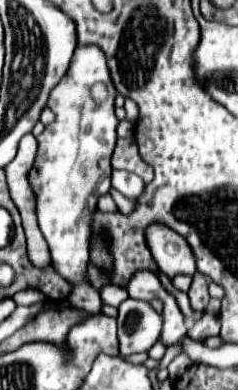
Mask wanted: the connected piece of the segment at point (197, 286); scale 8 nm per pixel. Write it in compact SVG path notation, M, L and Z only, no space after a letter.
M196 273L192 277L192 287L188 291L190 303L196 311L204 311L208 301L210 301L210 293L208 293L208 279L202 273Z

